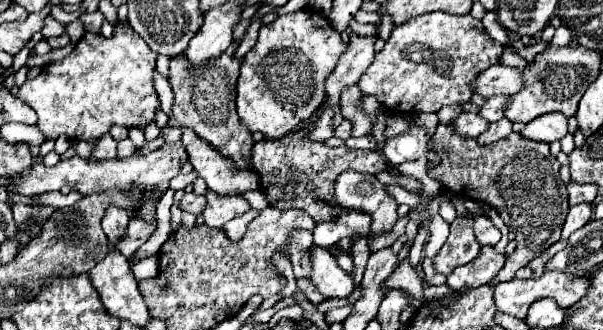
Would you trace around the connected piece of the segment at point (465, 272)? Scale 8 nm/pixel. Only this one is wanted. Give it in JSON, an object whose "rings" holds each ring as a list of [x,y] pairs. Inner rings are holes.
{"rings":[[[484,246],[480,250],[480,254],[476,256],[476,260],[456,268],[452,274],[448,274],[448,286],[454,292],[468,292],[472,288],[490,284],[496,274],[502,270],[506,262],[504,254],[496,254],[496,250],[492,246]]]}

